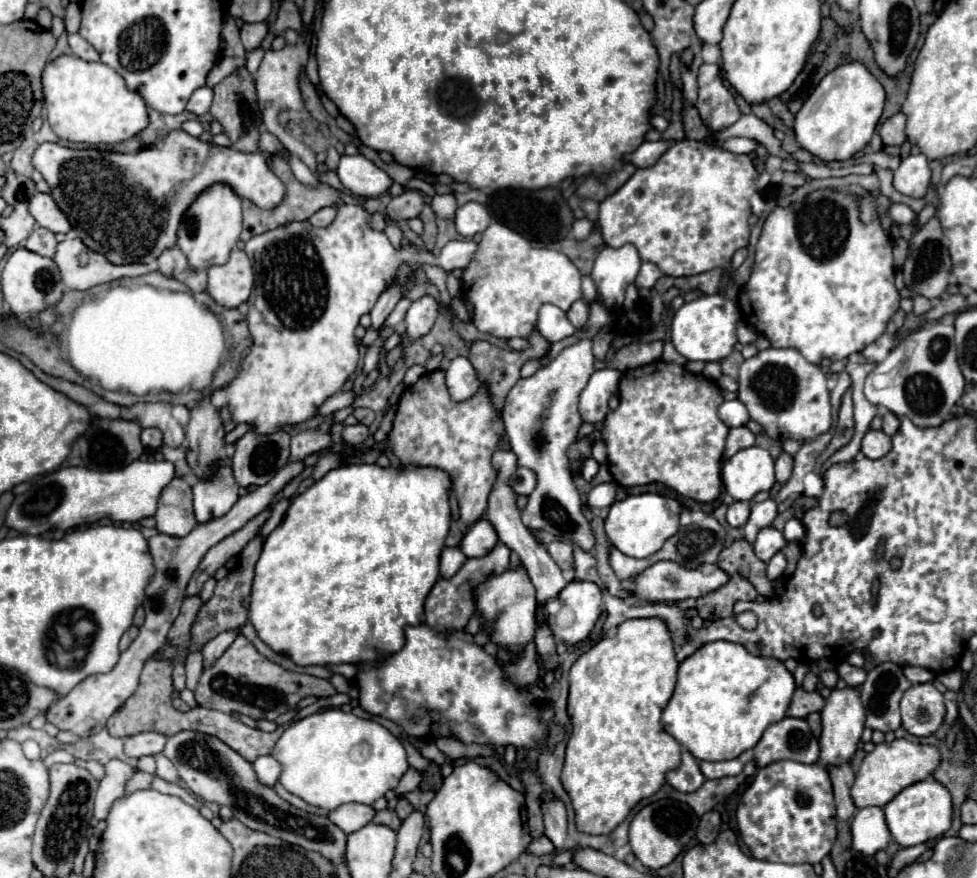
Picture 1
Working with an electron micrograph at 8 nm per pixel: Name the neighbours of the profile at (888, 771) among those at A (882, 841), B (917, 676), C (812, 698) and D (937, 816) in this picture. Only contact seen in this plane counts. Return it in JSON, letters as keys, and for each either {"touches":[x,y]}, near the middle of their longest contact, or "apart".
{"A":{"touches":[871,805]},"B":"apart","C":"apart","D":{"touches":[906,787]}}

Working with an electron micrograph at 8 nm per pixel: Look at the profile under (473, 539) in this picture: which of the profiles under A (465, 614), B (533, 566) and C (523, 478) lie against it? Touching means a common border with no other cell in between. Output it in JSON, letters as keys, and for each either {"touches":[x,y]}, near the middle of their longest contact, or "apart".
{"A":{"touches":[484,553]},"B":{"touches":[493,527]},"C":"apart"}

